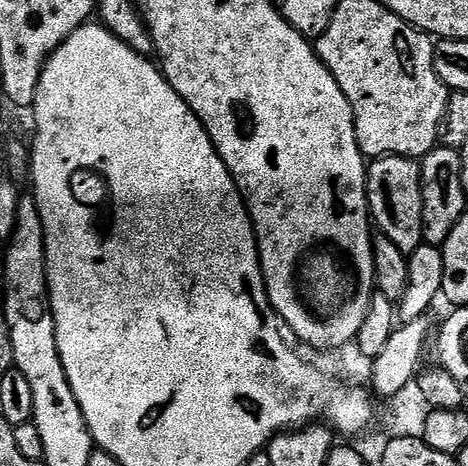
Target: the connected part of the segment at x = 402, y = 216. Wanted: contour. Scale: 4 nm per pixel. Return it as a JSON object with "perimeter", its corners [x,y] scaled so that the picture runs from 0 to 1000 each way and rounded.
{"perimeter":[[[816,335],[784,361],[780,406],[788,410],[795,479],[812,504],[825,506],[861,543],[885,541],[904,521],[904,399],[900,354],[870,335]]]}

